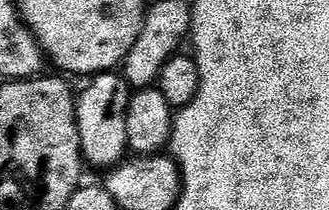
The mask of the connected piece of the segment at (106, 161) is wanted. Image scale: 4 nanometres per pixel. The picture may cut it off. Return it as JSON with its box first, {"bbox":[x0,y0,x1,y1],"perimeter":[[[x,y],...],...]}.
{"bbox":[76,71,133,170],"perimeter":[[[119,71],[101,72],[87,81],[76,96],[76,117],[80,135],[80,154],[89,165],[111,170],[129,155],[126,138],[126,114],[133,89]]]}

